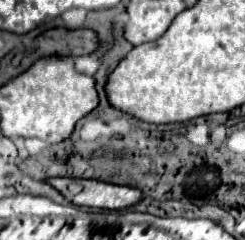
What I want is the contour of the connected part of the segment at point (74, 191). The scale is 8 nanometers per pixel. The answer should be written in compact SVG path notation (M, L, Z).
M49 179L49 183L73 205L97 207L97 209L127 209L143 201L143 193L139 189L111 185L95 179Z

